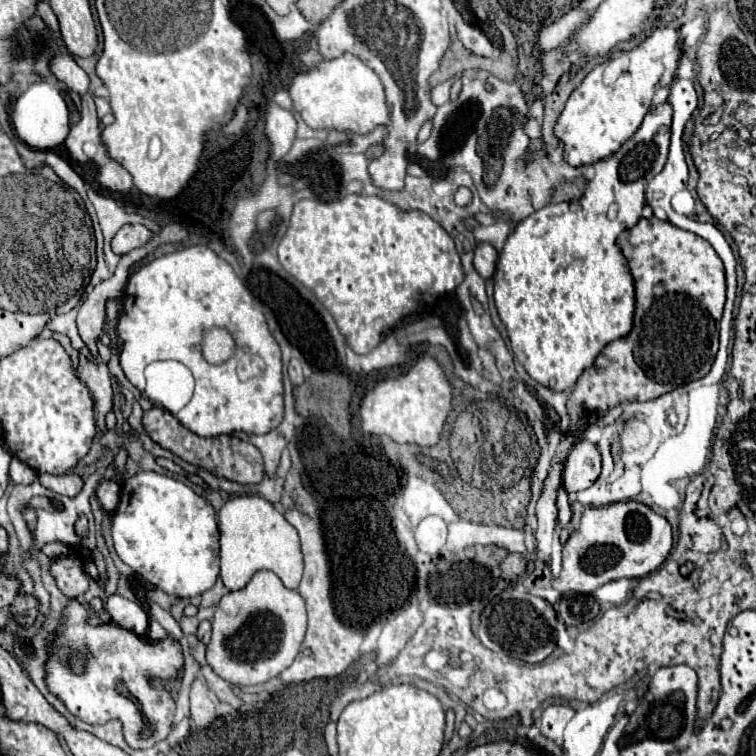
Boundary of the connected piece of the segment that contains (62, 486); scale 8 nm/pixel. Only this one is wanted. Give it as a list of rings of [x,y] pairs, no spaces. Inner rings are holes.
[[[39,474],[39,482],[49,488],[55,494],[63,496],[77,496],[79,490],[83,488],[83,480],[77,474],[63,474],[63,476],[51,476],[51,474]]]

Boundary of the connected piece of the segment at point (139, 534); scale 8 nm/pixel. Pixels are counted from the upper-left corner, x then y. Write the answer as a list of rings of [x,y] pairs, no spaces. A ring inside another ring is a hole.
[[[137,472],[135,476],[127,478],[121,486],[121,500],[119,500],[119,506],[113,514],[113,522],[111,522],[111,536],[113,536],[113,544],[115,544],[115,552],[117,556],[129,566],[133,568],[135,574],[139,574],[145,582],[153,584],[155,588],[171,594],[171,596],[179,596],[179,598],[193,598],[193,596],[199,596],[203,594],[205,590],[213,588],[217,576],[219,576],[219,542],[215,540],[219,536],[219,524],[217,524],[217,514],[215,514],[215,508],[209,504],[209,500],[201,498],[199,494],[195,494],[187,484],[175,480],[175,478],[169,478],[165,474],[157,474],[157,472]]]

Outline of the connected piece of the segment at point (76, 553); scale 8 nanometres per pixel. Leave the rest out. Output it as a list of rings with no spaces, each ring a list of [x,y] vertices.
[[[73,548],[71,554],[55,558],[49,566],[57,586],[68,597],[77,598],[89,587],[89,576],[83,568],[83,560],[85,554],[81,552],[81,548]]]

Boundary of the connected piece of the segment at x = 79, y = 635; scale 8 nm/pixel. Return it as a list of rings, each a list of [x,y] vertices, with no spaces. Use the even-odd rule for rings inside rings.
[[[69,600],[63,608],[61,624],[55,630],[57,636],[52,641],[45,668],[47,690],[57,696],[73,716],[81,718],[87,724],[95,724],[97,720],[117,720],[113,718],[113,710],[117,708],[139,708],[145,718],[145,730],[141,732],[143,738],[127,740],[127,744],[133,746],[133,749],[146,749],[165,740],[171,730],[175,702],[169,690],[155,688],[153,680],[167,682],[177,678],[179,670],[183,668],[181,644],[175,638],[165,638],[161,642],[143,642],[135,632],[111,623],[90,625],[88,617],[89,610],[77,600]],[[71,652],[87,652],[87,668],[79,676],[73,674],[71,668],[65,664],[65,658]]]

